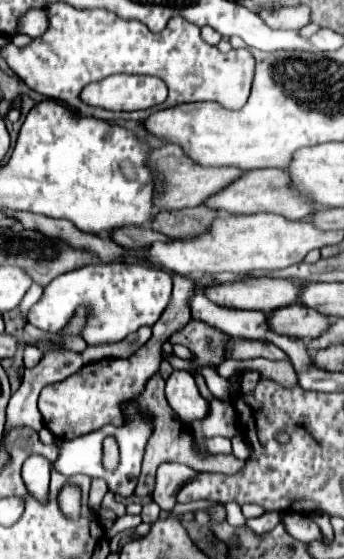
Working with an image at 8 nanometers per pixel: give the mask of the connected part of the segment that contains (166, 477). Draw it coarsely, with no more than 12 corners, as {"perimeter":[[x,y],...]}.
{"perimeter":[[181,463],[157,469],[152,498],[171,511],[177,493],[199,471]]}

